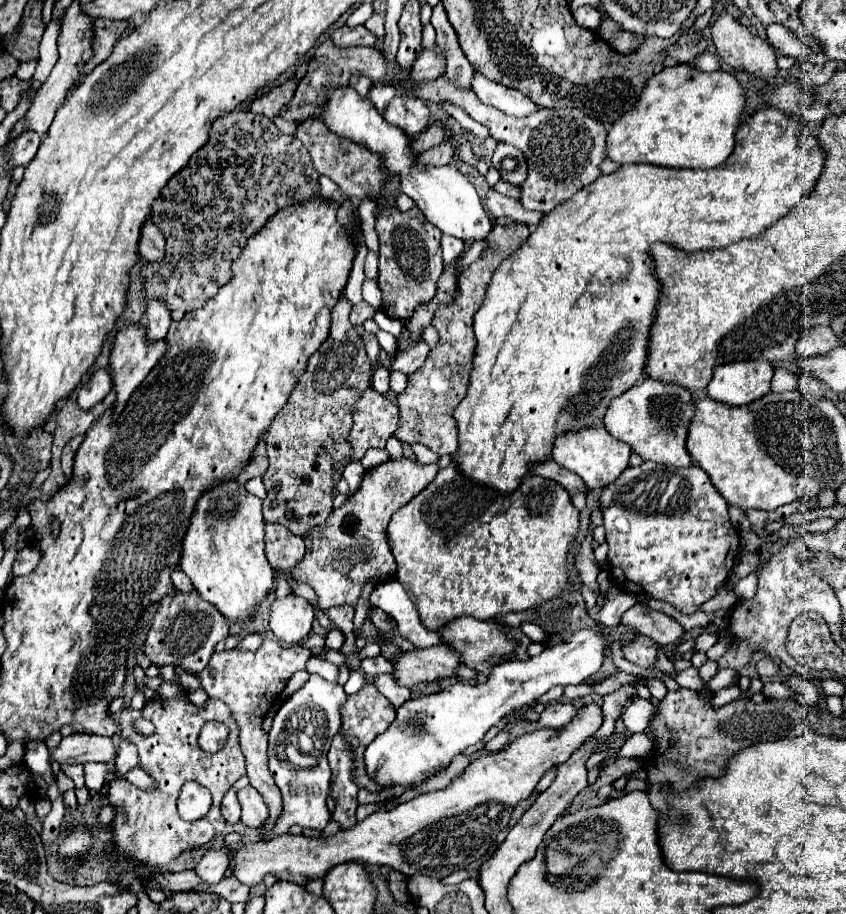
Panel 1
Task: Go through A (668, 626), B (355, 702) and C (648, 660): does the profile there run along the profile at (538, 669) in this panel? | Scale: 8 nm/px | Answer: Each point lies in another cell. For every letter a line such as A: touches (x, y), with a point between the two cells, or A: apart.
A: touches (629, 628)
B: touches (365, 749)
C: touches (629, 639)

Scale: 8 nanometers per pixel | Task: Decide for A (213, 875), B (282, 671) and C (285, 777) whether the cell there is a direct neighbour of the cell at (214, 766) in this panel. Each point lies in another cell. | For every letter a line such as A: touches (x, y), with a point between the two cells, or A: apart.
A: touches (212, 840)
B: touches (237, 728)
C: apart

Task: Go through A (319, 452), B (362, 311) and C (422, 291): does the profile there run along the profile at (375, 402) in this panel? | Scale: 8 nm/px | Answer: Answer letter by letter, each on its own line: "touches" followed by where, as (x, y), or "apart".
A: touches (353, 422)
B: apart
C: apart

